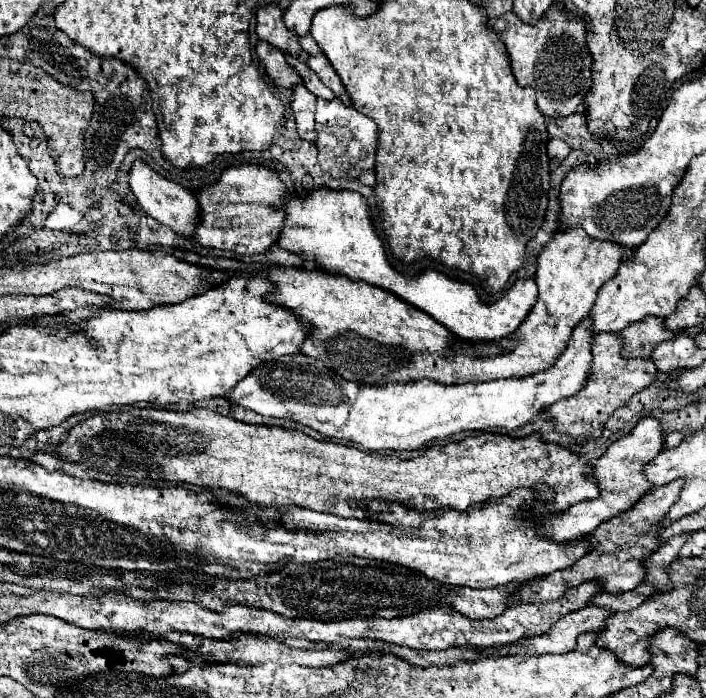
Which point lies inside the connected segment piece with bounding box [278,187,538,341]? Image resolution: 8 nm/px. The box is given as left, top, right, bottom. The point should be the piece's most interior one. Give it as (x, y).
(334, 229)

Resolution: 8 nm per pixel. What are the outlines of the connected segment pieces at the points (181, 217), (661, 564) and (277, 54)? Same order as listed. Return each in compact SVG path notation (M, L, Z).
M136 159L136 163L134 163L132 169L130 169L130 189L132 189L132 193L136 195L138 205L140 205L150 217L154 217L156 221L168 225L172 231L176 231L176 233L180 233L180 235L184 235L184 237L188 237L188 235L192 237L200 209L198 209L196 197L194 197L188 189L184 189L182 185L178 185L178 183L162 177L158 171L154 171L150 165L146 165L146 163L140 161L140 159Z
M678 535L668 539L662 547L658 547L648 559L644 559L644 569L646 569L646 581L652 583L660 593L670 591L672 583L666 577L666 567L676 559L686 535Z
M258 41L256 55L262 61L262 65L264 65L266 73L270 75L270 79L274 81L274 85L282 91L282 95L286 95L288 99L292 99L292 85L300 85L302 79L286 63L284 51L280 51L278 47L272 47L270 43Z

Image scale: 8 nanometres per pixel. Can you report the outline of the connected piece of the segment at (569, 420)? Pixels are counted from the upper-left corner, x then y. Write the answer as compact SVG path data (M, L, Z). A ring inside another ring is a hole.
M596 333L592 339L592 365L586 385L572 397L560 399L552 407L544 407L548 421L552 421L558 433L566 433L570 437L600 437L604 423L612 415L614 409L622 407L634 393L652 385L658 377L658 371L652 359L624 359L620 355L622 339L618 333Z

